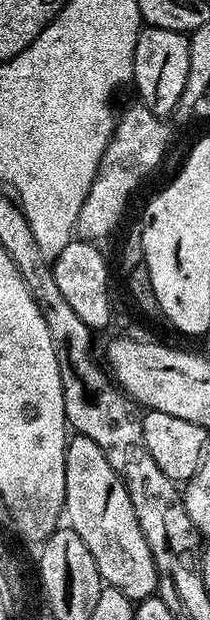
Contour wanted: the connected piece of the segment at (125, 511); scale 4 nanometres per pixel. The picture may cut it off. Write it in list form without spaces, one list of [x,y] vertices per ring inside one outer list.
[[[77,433],[69,436],[64,457],[64,485],[65,522],[92,553],[103,584],[120,589],[124,597],[135,601],[151,598],[158,589],[158,574],[150,546],[144,541],[144,533],[140,533],[140,521],[136,521],[132,501],[128,501],[128,489],[124,489],[116,469],[108,465],[104,449],[92,437]]]

